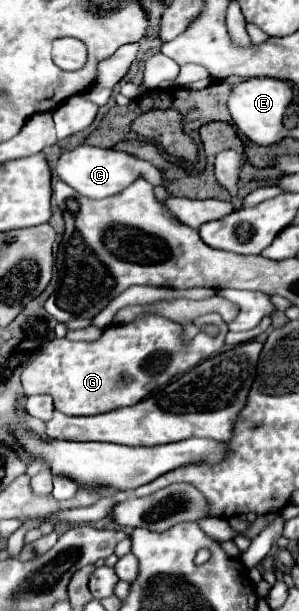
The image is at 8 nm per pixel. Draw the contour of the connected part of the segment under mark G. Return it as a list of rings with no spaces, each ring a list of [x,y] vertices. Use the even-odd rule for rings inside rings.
[[[149,313],[143,317],[137,317],[125,325],[109,325],[97,341],[69,341],[69,339],[53,339],[29,355],[28,365],[21,375],[21,383],[27,395],[45,393],[51,395],[55,401],[55,409],[59,409],[65,415],[99,415],[117,407],[135,405],[141,399],[145,399],[153,389],[159,385],[165,385],[169,379],[173,379],[179,373],[187,373],[197,363],[203,363],[205,359],[217,355],[223,351],[225,335],[227,335],[227,323],[221,319],[219,313],[207,313],[193,321],[195,325],[215,325],[219,333],[215,337],[207,333],[199,333],[191,341],[191,351],[185,351],[181,345],[181,331],[183,327],[171,319],[165,319],[161,315]],[[123,375],[129,379],[123,381]]]

